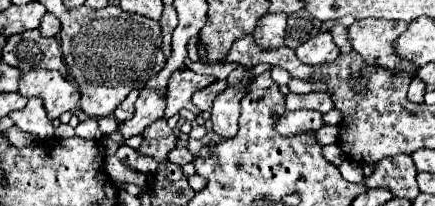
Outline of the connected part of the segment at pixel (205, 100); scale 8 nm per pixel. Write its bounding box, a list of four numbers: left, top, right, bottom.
[192,80,226,112]

